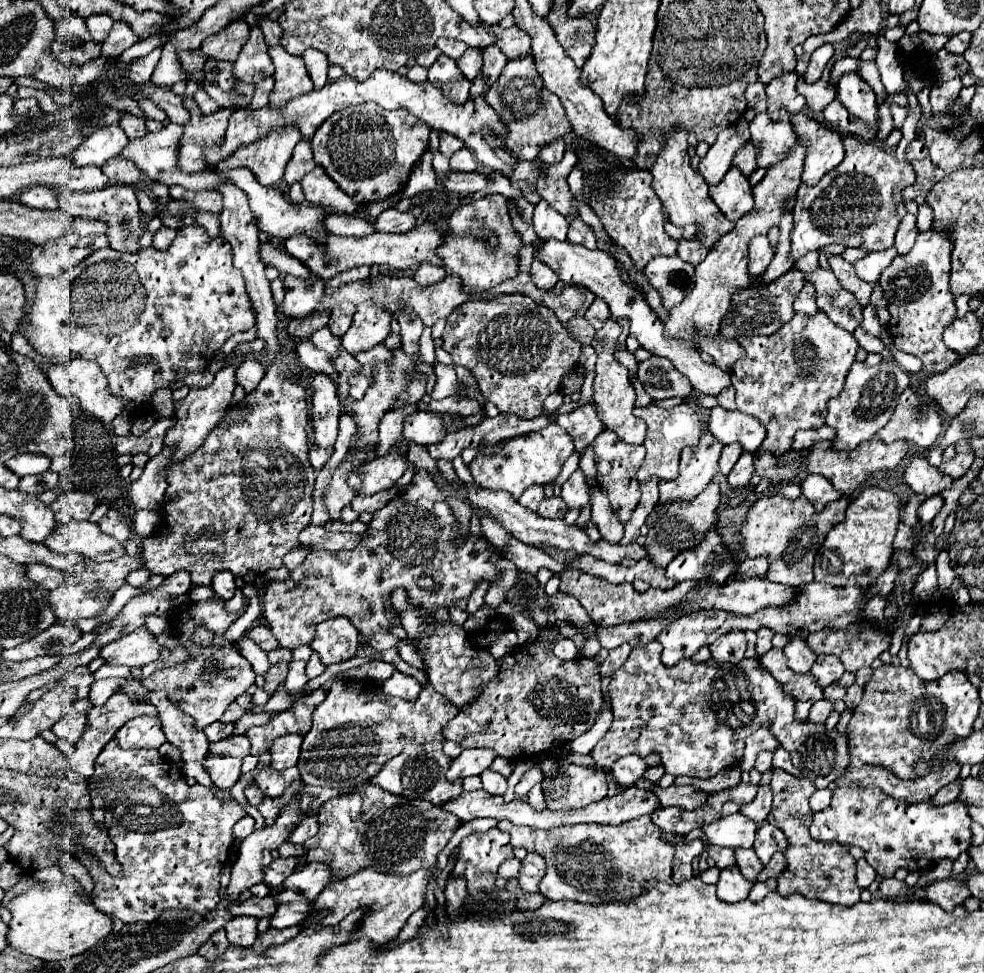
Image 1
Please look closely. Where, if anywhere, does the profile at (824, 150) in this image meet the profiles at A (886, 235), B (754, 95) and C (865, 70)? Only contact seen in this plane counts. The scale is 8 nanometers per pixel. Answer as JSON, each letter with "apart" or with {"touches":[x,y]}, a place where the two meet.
{"A":{"touches":[830,169]},"B":"apart","C":"apart"}

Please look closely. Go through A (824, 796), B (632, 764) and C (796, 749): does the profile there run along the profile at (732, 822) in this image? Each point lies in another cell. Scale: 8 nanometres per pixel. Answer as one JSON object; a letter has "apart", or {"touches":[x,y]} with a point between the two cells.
{"A":"apart","B":"apart","C":"apart"}

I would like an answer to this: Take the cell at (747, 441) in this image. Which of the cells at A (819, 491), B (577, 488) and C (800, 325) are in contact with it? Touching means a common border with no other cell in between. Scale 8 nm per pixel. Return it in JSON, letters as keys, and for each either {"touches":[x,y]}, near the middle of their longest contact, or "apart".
{"A":"apart","B":"apart","C":{"touches":[759,421]}}

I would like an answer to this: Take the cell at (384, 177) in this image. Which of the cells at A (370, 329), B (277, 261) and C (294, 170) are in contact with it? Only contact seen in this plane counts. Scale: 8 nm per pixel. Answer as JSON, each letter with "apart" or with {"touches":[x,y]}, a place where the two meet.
{"A":"apart","B":"apart","C":{"touches":[312,153]}}

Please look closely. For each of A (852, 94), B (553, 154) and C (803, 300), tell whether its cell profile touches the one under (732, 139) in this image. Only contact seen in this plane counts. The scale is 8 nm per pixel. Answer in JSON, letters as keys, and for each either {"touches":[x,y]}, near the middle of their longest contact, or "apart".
{"A":"apart","B":"apart","C":"apart"}

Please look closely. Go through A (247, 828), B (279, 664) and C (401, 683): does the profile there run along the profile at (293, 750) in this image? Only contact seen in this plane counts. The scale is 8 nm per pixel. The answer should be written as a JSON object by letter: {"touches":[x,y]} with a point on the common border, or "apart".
{"A":"apart","B":"apart","C":"apart"}

